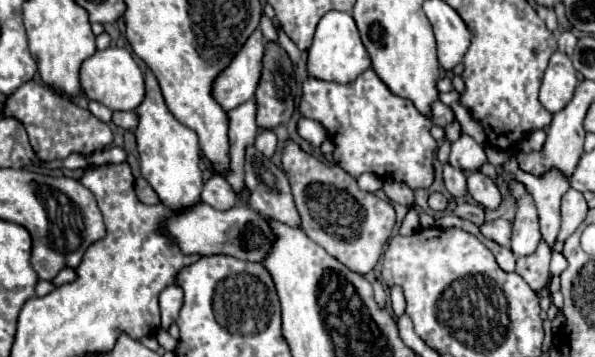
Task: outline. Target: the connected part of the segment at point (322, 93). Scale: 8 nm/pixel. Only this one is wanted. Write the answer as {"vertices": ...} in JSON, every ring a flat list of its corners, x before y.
{"vertices":[[366,70,350,84,336,84,308,76,302,86,302,100,300,100,300,114,310,120,318,120,328,136,334,142,334,162,348,172,350,176,358,178,364,172,372,172,384,180,396,180,408,184,412,190,428,188,434,180,434,154,436,154,436,140,430,136,432,122,422,116,410,100,398,98,390,94,388,86,374,74,374,70]]}

